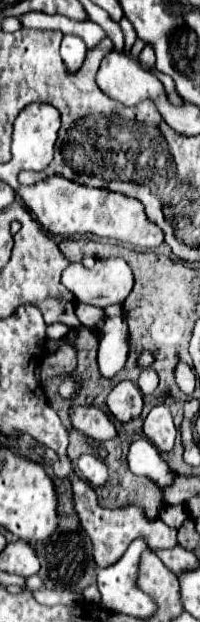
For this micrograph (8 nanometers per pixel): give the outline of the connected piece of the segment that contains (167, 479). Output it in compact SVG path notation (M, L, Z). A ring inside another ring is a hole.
M139 438L131 444L127 462L133 474L149 476L159 488L169 486L175 478L175 472L169 470L169 466L161 460L159 450L147 438Z

